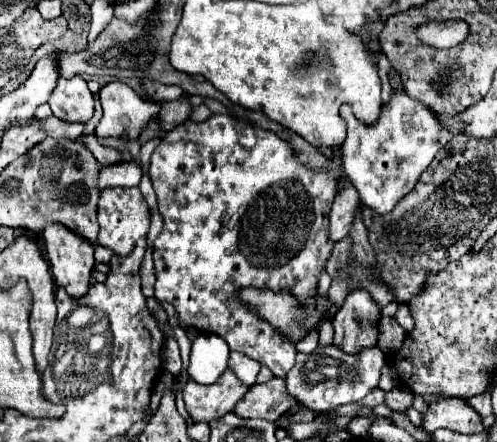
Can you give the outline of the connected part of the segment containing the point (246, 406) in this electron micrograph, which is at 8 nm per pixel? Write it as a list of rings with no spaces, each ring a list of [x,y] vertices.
[[[274,377],[268,383],[252,385],[248,395],[244,395],[240,403],[236,403],[236,409],[232,409],[232,413],[240,415],[242,419],[276,421],[296,405],[296,399],[290,397],[286,391],[284,379]]]

